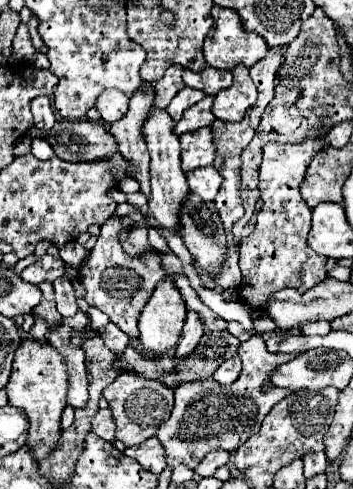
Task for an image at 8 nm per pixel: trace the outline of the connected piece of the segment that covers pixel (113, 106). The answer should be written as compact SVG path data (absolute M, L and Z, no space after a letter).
M110 88L110 90L106 90L106 92L102 92L98 96L96 110L100 112L104 122L112 124L112 122L120 120L126 114L126 110L128 110L128 96L124 92L118 92L118 90Z

